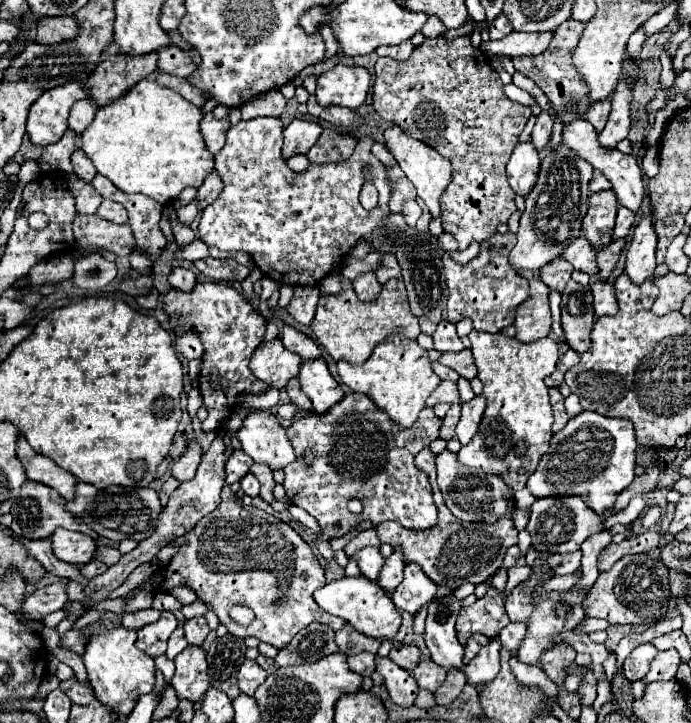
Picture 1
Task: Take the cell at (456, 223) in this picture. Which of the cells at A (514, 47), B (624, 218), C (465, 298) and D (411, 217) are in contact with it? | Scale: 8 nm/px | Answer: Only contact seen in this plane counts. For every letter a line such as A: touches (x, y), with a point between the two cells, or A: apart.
A: touches (482, 52)
B: apart
C: touches (489, 237)
D: apart

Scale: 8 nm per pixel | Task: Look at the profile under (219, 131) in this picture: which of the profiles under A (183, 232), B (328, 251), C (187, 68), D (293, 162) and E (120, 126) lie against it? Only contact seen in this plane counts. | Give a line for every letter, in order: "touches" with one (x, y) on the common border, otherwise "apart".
A: apart
B: touches (224, 141)
C: apart
D: apart
E: touches (203, 138)

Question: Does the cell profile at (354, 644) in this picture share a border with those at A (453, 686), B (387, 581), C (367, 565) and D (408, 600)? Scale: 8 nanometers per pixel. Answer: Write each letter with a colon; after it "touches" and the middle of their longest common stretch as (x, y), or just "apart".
A: apart
B: apart
C: apart
D: apart

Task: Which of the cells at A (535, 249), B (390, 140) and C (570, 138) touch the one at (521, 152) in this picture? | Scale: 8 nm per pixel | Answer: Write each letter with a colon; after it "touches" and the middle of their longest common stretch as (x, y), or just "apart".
A: touches (537, 175)
B: apart
C: apart

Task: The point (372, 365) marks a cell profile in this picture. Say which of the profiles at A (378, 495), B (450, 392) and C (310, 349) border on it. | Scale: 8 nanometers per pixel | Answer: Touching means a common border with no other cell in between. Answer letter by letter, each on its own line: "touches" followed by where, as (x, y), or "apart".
A: touches (387, 413)
B: touches (431, 393)
C: apart

